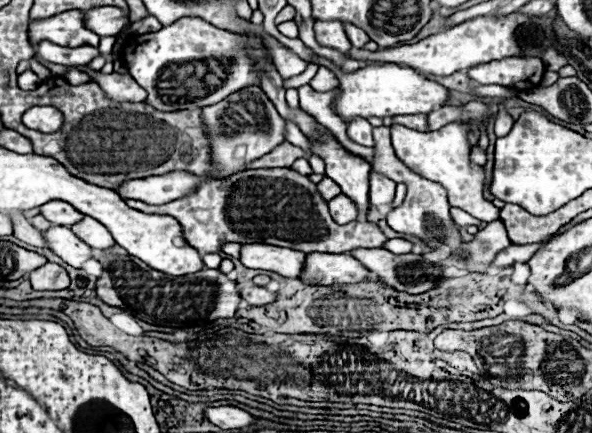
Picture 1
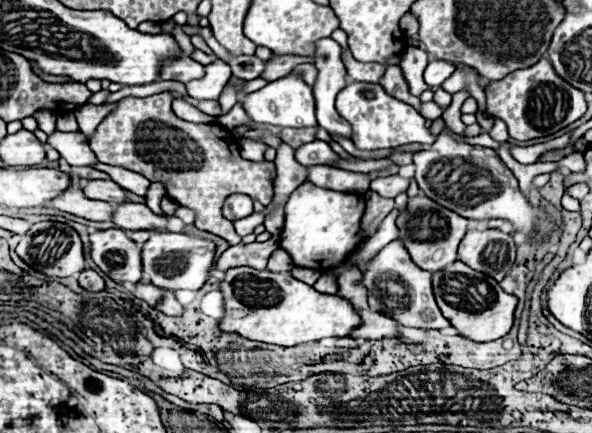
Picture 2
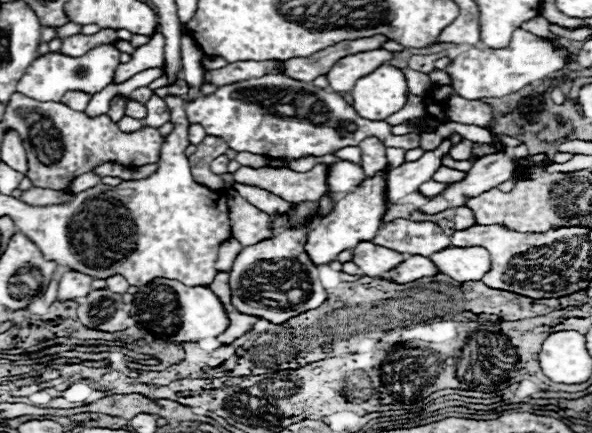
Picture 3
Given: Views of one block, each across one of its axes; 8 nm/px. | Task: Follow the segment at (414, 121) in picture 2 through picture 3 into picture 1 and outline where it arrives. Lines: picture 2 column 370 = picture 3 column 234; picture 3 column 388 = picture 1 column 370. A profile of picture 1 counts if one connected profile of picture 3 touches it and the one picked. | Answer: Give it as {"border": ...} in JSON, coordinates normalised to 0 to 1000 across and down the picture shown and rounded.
{"border":[[[598,273],[588,286],[588,314],[611,333],[611,337],[632,337],[632,319],[628,319],[628,286],[618,273]]]}

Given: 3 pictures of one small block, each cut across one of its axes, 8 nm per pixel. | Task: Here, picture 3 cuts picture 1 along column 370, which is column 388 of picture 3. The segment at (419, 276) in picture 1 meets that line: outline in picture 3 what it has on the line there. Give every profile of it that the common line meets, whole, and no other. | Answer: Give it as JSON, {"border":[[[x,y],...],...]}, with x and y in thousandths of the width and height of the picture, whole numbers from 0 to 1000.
{"border":[[[628,559],[605,564],[595,582],[598,582],[595,605],[628,642],[645,642],[652,628],[659,628],[662,619],[669,619],[676,605],[686,600],[682,587],[649,568],[635,568]]]}

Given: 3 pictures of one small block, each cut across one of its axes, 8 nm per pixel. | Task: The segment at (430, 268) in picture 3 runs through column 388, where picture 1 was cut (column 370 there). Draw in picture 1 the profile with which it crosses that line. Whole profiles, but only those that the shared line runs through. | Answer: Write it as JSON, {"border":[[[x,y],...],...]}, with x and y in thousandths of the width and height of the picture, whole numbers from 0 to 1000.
{"border":[[[524,587],[517,591],[517,619],[510,642],[530,656],[601,656],[628,642],[628,628],[615,619],[595,587]]]}

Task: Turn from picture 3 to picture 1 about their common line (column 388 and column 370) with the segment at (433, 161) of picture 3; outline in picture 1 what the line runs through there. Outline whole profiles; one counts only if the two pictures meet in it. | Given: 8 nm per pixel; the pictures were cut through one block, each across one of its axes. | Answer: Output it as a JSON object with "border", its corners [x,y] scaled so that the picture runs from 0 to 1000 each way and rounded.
{"border":[[[625,397],[625,471],[628,476],[655,476],[666,457],[669,420],[652,411],[649,402]]]}

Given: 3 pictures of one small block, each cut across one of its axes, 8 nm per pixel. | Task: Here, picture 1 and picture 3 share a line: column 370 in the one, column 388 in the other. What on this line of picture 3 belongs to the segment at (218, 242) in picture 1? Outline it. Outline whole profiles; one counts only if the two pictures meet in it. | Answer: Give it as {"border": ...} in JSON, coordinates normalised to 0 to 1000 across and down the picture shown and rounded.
{"border":[[[662,508],[649,517],[635,545],[628,550],[632,564],[669,577],[676,587],[696,591],[720,591],[760,573],[760,545],[747,536],[743,522],[733,513],[693,513],[693,508]]]}

